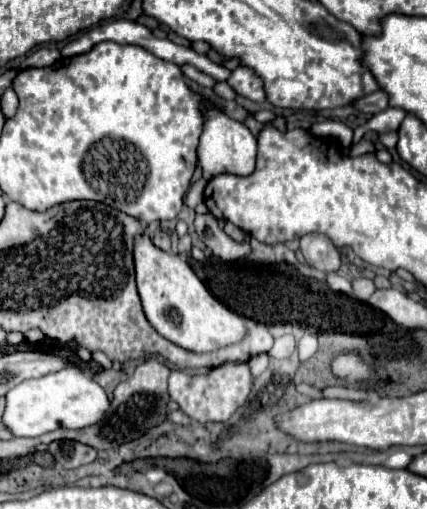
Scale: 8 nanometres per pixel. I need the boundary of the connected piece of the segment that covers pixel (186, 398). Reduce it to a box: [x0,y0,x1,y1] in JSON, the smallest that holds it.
[169,362,253,422]

